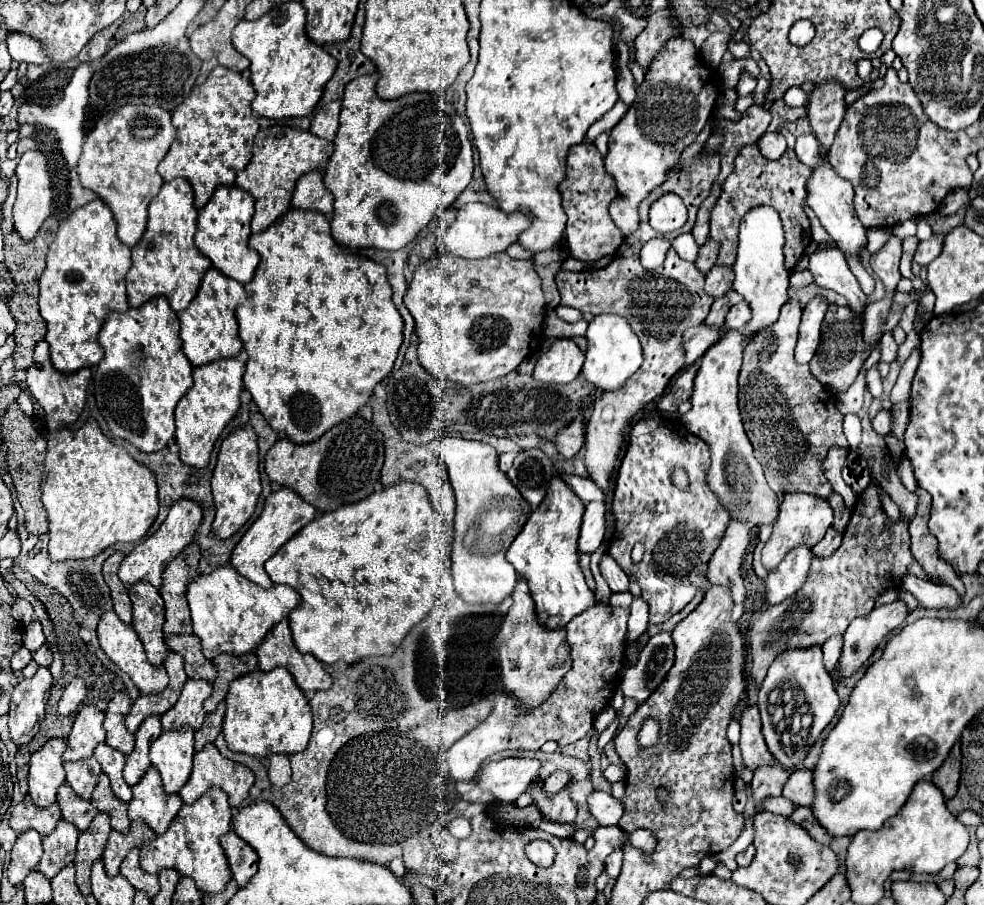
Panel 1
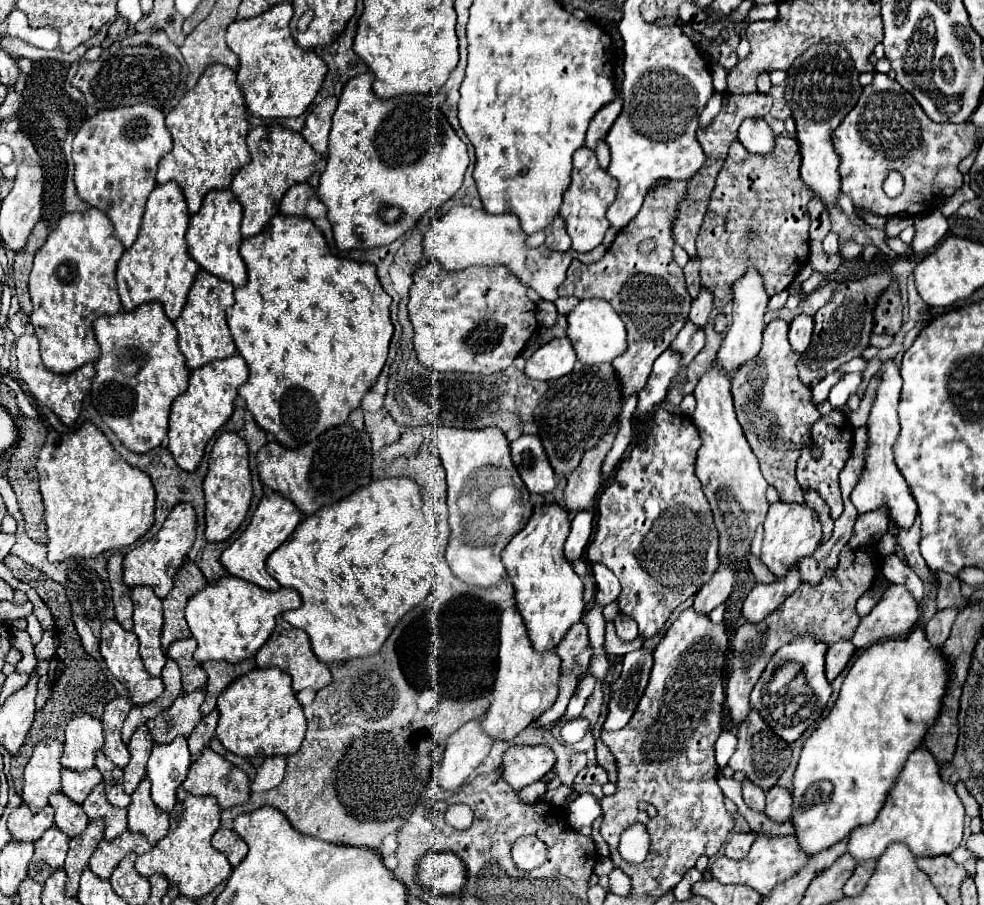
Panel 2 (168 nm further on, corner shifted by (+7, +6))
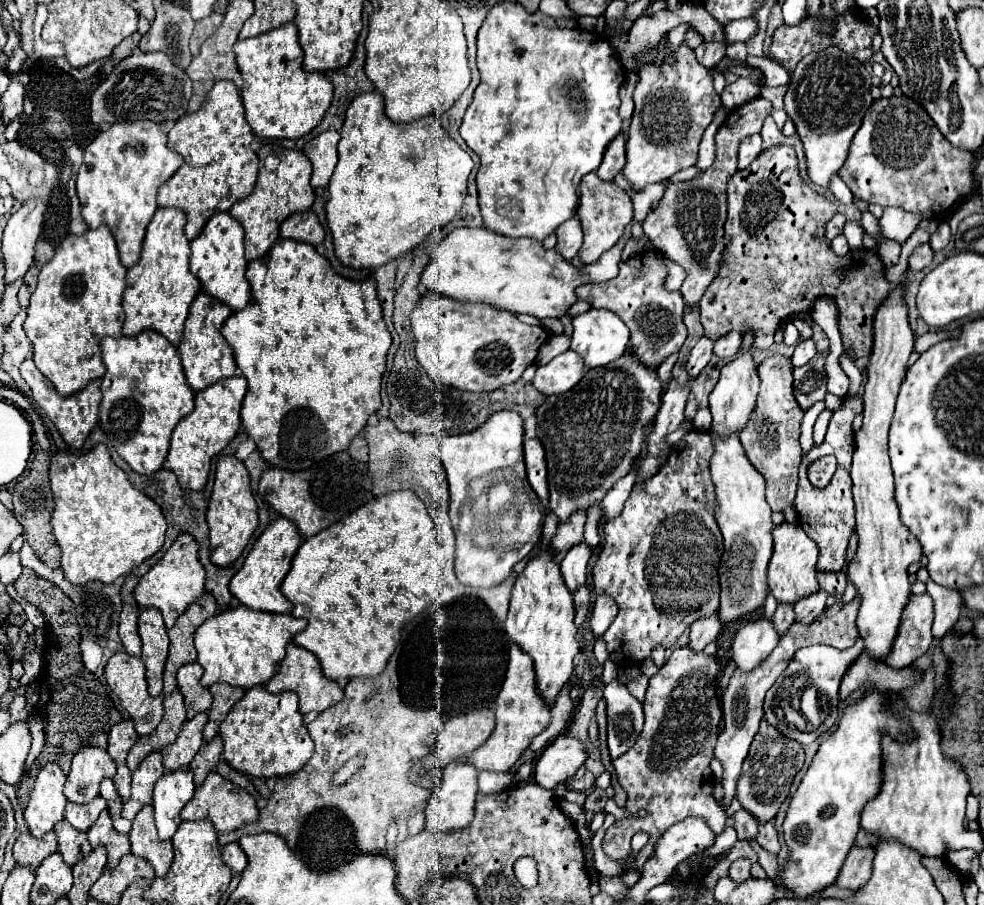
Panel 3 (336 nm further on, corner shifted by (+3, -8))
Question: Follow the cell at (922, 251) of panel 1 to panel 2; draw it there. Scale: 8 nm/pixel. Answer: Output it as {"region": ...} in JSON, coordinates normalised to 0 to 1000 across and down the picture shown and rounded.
{"region":[[[956,233],[936,235],[934,240],[928,242],[928,251],[930,251],[930,262],[926,275],[930,282],[940,282],[948,277],[962,260],[962,242],[956,238]]]}

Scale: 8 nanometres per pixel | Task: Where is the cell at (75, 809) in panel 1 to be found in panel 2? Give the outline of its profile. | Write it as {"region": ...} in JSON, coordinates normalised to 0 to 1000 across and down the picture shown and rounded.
{"region":[[[62,874],[52,876],[50,890],[56,894],[56,914],[60,914],[62,918],[66,918],[70,925],[76,925],[76,923],[84,920],[84,916],[88,914],[90,905],[84,898],[82,890],[78,890],[76,885],[72,885]]]}

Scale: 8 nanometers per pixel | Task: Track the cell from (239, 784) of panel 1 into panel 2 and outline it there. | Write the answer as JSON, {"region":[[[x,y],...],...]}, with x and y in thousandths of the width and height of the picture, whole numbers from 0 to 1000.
{"region":[[[208,825],[206,832],[204,832],[204,836],[194,843],[190,861],[180,872],[180,883],[186,885],[192,876],[194,878],[216,878],[223,885],[223,892],[231,894],[231,892],[245,890],[245,887],[251,885],[251,881],[253,881],[253,861],[251,861],[251,856],[249,856],[247,850],[235,845],[223,832],[218,832],[216,828]]]}

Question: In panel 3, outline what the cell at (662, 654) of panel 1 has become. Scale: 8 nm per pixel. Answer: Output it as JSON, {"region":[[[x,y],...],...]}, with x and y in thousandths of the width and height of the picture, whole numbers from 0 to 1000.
{"region":[[[621,752],[615,757],[615,764],[613,764],[613,772],[617,775],[617,819],[619,819],[619,830],[621,830],[621,836],[627,839],[629,834],[637,832],[651,806],[653,806],[653,779],[635,761],[635,759],[629,759],[629,752]]]}

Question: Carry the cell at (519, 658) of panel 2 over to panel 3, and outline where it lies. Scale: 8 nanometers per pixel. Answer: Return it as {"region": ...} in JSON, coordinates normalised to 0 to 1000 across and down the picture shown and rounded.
{"region":[[[523,713],[517,719],[515,746],[513,746],[513,755],[505,768],[503,790],[505,790],[503,812],[499,812],[499,817],[495,817],[495,821],[491,821],[491,825],[487,825],[487,830],[481,830],[475,836],[475,843],[479,843],[485,852],[519,850],[525,843],[525,839],[529,836],[529,832],[538,825],[542,814],[546,814],[552,806],[556,806],[556,801],[560,797],[558,781],[552,777],[552,772],[548,772],[548,768],[544,764],[544,744],[542,744],[540,726],[532,719],[527,719],[527,715],[523,715]]]}

